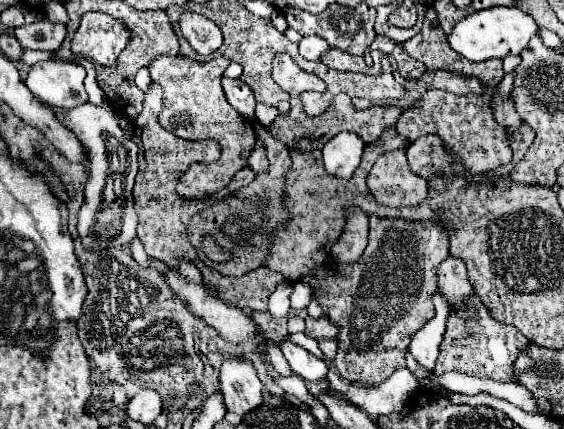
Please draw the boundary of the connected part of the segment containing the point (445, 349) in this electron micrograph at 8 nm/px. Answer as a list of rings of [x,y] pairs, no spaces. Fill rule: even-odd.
[[[472,294],[462,306],[456,306],[446,320],[446,334],[440,344],[440,356],[434,372],[444,374],[448,370],[460,370],[478,378],[492,378],[492,374],[496,374],[494,378],[500,382],[516,382],[512,364],[526,348],[526,342],[528,340],[520,330],[498,322],[482,304],[478,294]]]

